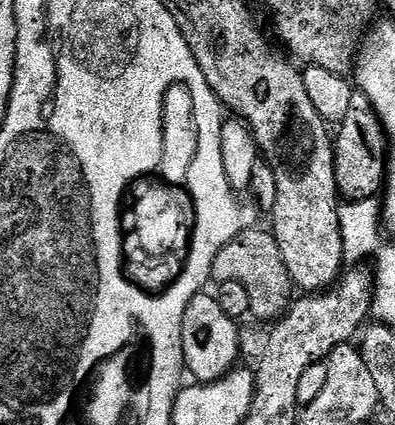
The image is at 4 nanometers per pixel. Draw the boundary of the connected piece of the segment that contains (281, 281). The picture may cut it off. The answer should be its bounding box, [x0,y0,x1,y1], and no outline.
[211,226,294,322]

